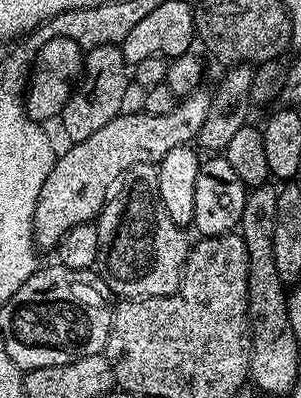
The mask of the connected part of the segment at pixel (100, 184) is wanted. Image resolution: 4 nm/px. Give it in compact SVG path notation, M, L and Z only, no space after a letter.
M206 89L193 91L191 95L181 100L171 111L163 115L148 115L137 113L129 115L123 113L117 115L104 129L92 133L84 141L67 146L67 151L57 156L54 167L48 173L44 181L44 189L40 189L40 197L36 201L36 213L34 214L34 245L35 248L50 247L57 248L58 243L72 229L81 223L88 223L98 218L98 212L106 203L106 197L110 194L110 187L120 178L132 165L137 163L158 164L164 157L164 153L170 152L177 147L193 144L198 138L200 129L204 125L204 117L208 117L211 92Z

